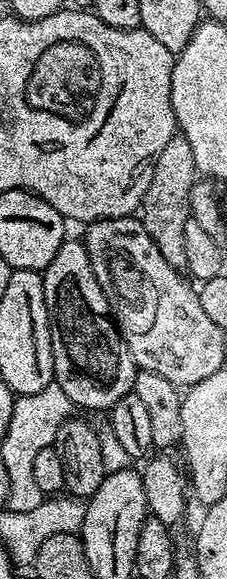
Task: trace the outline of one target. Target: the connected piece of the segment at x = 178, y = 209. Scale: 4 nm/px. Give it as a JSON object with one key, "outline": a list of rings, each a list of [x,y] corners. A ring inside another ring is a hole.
{"outline":[[[176,135],[161,147],[149,169],[147,190],[141,202],[141,220],[149,239],[157,245],[157,251],[165,255],[168,263],[176,267],[186,266],[185,223],[191,220],[189,195],[197,180],[197,170],[193,159],[193,147],[181,135]]]}

